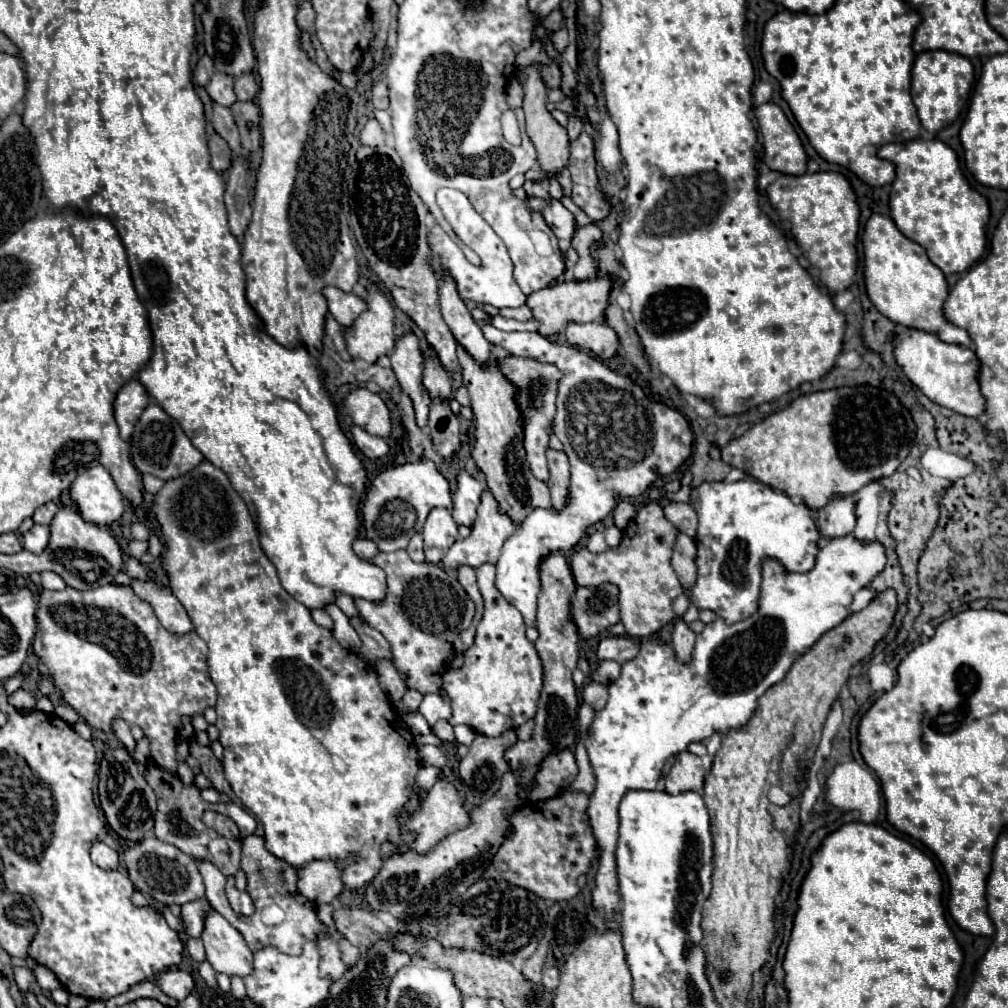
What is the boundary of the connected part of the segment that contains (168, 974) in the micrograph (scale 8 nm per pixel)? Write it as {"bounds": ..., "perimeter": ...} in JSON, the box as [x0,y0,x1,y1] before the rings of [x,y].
{"bounds":[158,968,194,1000],"perimeter":[[[170,968],[170,970],[162,972],[158,978],[158,984],[164,990],[164,994],[168,994],[170,998],[176,998],[176,1000],[184,1000],[194,990],[192,974],[178,970],[178,968]]]}

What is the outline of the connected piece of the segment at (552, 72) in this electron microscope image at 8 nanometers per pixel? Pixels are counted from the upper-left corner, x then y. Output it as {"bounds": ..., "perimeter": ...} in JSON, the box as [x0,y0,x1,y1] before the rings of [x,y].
{"bounds":[540,62,562,88],"perimeter":[[[552,62],[550,66],[540,66],[542,68],[542,74],[544,74],[544,82],[546,82],[546,86],[548,88],[560,88],[560,78],[562,78],[562,74],[560,74],[560,68]]]}

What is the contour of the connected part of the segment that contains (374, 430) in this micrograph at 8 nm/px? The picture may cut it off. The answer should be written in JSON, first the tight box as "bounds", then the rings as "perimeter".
{"bounds":[344,388,392,438],"perimeter":[[[358,388],[350,392],[344,406],[356,426],[364,428],[374,436],[382,436],[382,438],[390,436],[390,430],[392,430],[390,412],[378,394],[366,388]]]}

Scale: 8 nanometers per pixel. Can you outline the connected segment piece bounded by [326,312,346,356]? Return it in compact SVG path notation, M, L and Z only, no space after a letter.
M330 312L326 314L326 334L334 340L336 350L338 350L342 356L346 356L346 346L344 346L344 338L342 338L342 326L334 320L334 316L332 316Z

